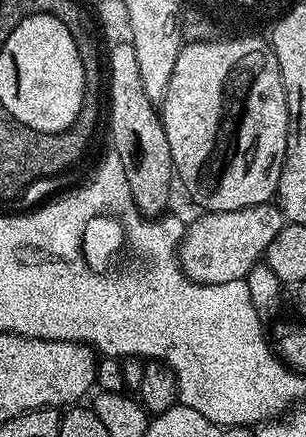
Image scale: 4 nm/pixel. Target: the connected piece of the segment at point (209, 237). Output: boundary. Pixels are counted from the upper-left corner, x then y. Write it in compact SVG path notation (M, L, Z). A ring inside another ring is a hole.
M273 202L255 204L254 207L242 208L239 211L212 213L206 211L199 215L198 219L189 222L178 253L185 276L203 285L245 280L249 271L265 256L270 243L286 224L284 213Z

